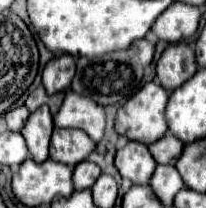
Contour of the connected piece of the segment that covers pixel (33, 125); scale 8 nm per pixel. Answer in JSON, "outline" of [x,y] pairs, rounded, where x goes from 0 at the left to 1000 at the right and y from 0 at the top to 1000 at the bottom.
{"outline":[[[194,510],[175,538],[155,538],[117,596],[107,654],[136,692],[146,750],[175,779],[214,779],[233,760],[233,692],[243,692],[252,625],[262,625],[262,587],[233,510]]]}

